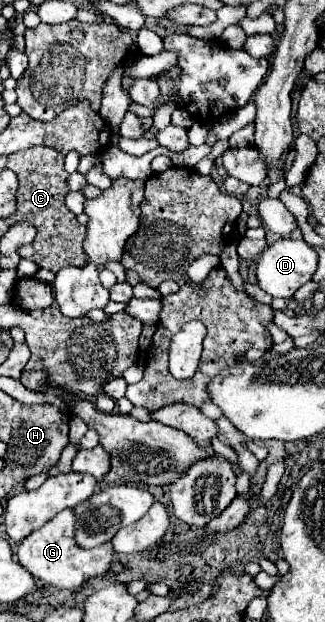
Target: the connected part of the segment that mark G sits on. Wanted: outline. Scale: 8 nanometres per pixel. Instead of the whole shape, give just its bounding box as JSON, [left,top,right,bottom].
[17,509,113,591]

